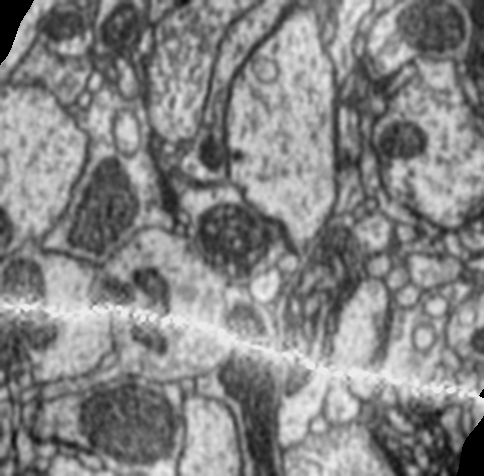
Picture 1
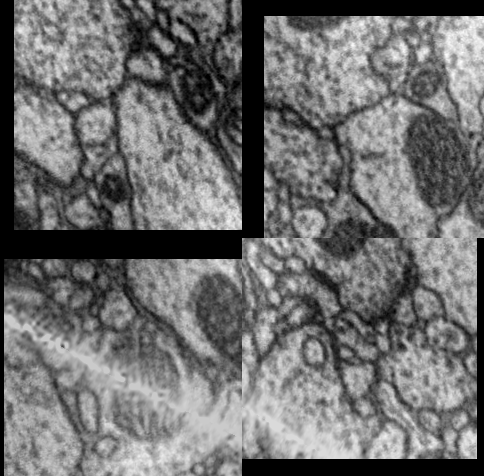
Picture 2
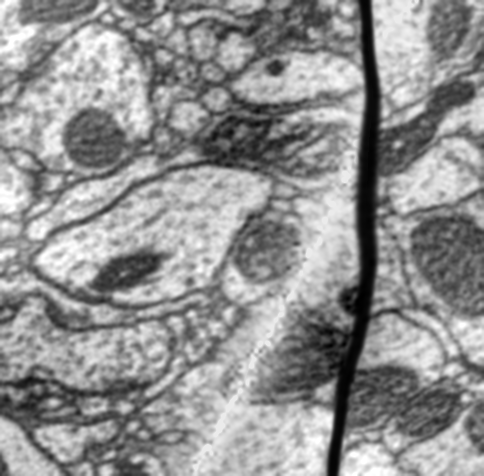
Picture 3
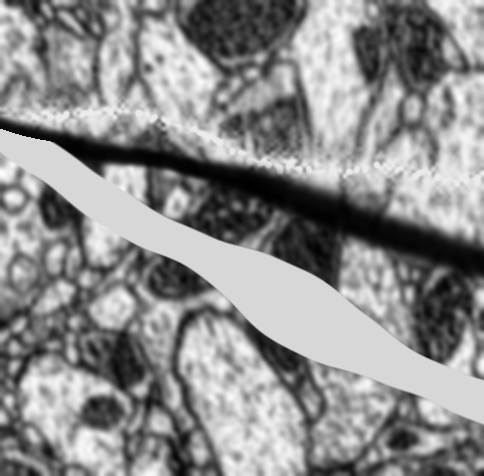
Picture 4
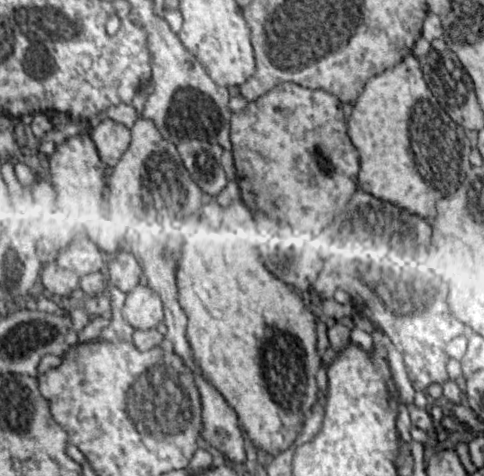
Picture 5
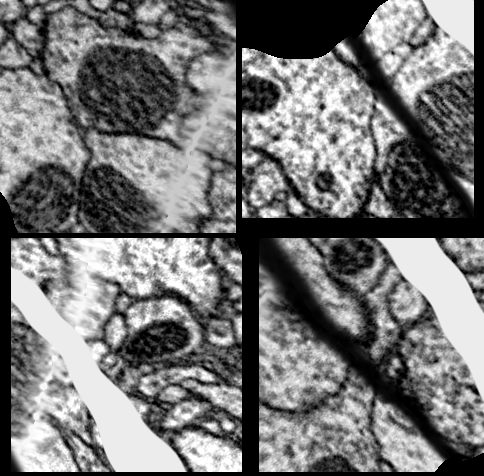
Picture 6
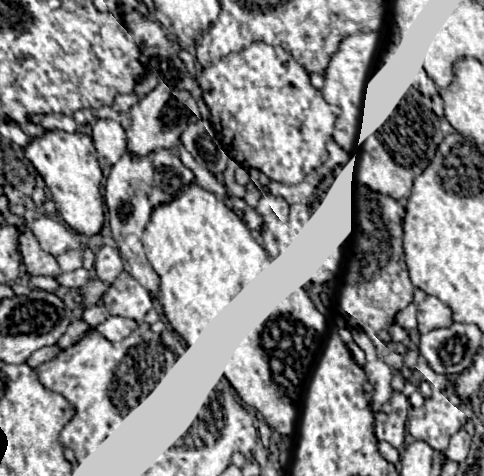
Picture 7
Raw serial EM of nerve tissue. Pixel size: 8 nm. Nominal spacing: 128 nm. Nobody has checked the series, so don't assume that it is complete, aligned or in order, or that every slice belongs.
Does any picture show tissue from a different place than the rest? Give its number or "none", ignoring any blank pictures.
none

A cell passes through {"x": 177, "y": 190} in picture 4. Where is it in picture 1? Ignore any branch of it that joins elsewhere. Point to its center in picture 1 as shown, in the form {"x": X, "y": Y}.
{"x": 264, "y": 288}

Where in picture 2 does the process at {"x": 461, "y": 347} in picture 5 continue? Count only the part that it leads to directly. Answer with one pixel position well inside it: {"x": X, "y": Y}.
{"x": 403, "y": 312}

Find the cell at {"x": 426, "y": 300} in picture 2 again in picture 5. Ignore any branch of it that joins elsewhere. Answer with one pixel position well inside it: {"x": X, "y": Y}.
{"x": 480, "y": 356}

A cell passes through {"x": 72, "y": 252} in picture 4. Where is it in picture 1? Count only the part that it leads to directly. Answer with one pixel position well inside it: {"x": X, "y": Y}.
{"x": 399, "y": 275}

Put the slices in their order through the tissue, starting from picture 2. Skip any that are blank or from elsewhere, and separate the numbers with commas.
2, 6, 7, 5, 3, 1, 4

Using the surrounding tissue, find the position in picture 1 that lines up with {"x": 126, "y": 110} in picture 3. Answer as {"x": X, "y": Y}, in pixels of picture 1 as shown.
{"x": 405, "y": 182}

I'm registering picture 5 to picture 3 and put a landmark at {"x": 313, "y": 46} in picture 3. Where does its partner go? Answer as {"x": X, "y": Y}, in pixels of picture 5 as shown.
{"x": 58, "y": 182}

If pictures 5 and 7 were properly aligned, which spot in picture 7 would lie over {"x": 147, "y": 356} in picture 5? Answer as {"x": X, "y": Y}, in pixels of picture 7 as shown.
{"x": 132, "y": 344}

